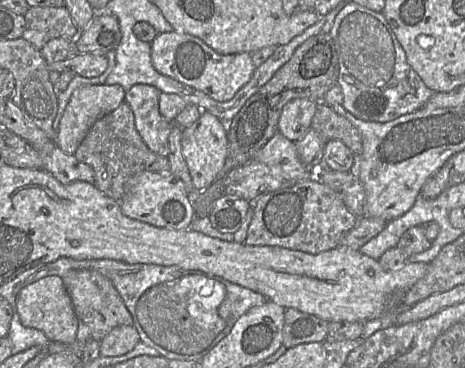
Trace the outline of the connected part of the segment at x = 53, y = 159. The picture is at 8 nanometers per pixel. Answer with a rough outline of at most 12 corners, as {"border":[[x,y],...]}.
{"border":[[55,143],[38,152],[42,169],[63,184],[94,183],[91,166]]}

